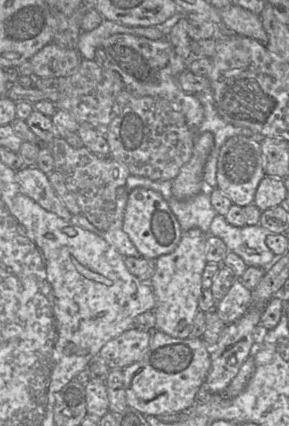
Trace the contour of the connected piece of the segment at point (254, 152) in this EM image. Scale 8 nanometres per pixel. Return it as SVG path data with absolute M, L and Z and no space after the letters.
M244 135L228 138L221 146L217 161L217 186L233 204L244 207L253 203L256 189L261 179L266 176L263 167L263 155L259 139Z

